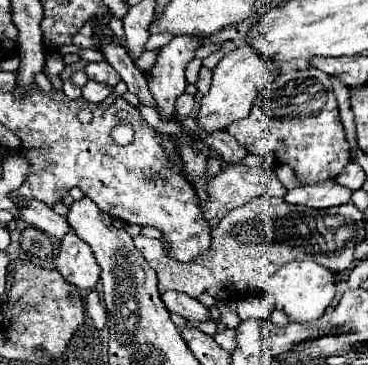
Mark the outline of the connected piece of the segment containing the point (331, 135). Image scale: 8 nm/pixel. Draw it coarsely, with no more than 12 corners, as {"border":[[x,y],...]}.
{"border":[[327,75],[263,91],[227,131],[303,185],[349,163]]}

